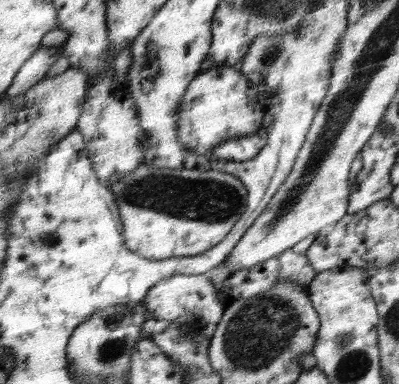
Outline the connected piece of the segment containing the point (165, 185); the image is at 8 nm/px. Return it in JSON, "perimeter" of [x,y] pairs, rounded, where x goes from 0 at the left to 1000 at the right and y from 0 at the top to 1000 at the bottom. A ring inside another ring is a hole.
{"perimeter":[[[351,430],[331,451],[281,482],[311,602],[311,633],[321,651],[338,654],[351,667],[376,677],[411,677],[426,669],[479,669],[516,659],[536,646],[586,594],[591,578],[619,542],[619,487],[589,456],[549,443],[486,438],[388,438]]]}

